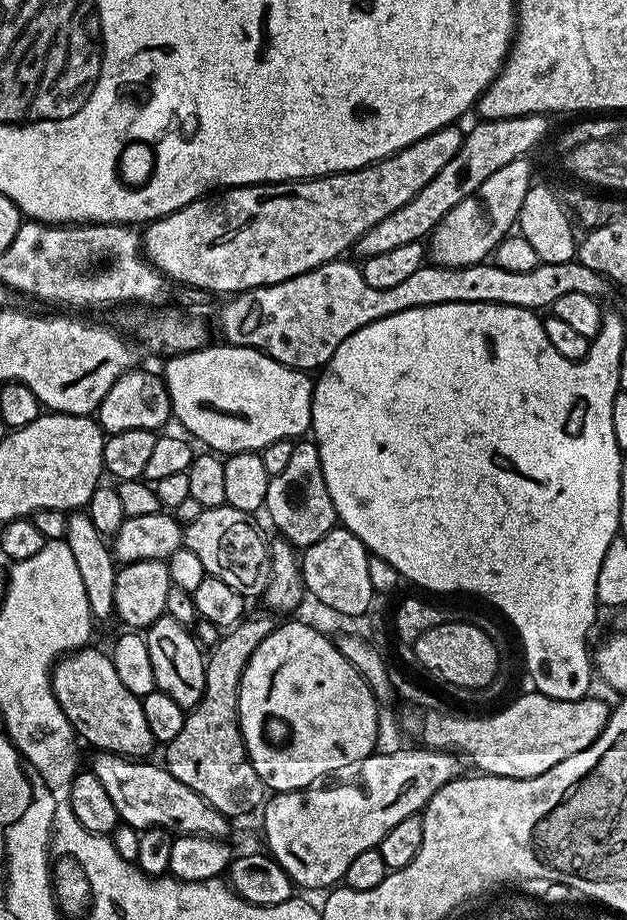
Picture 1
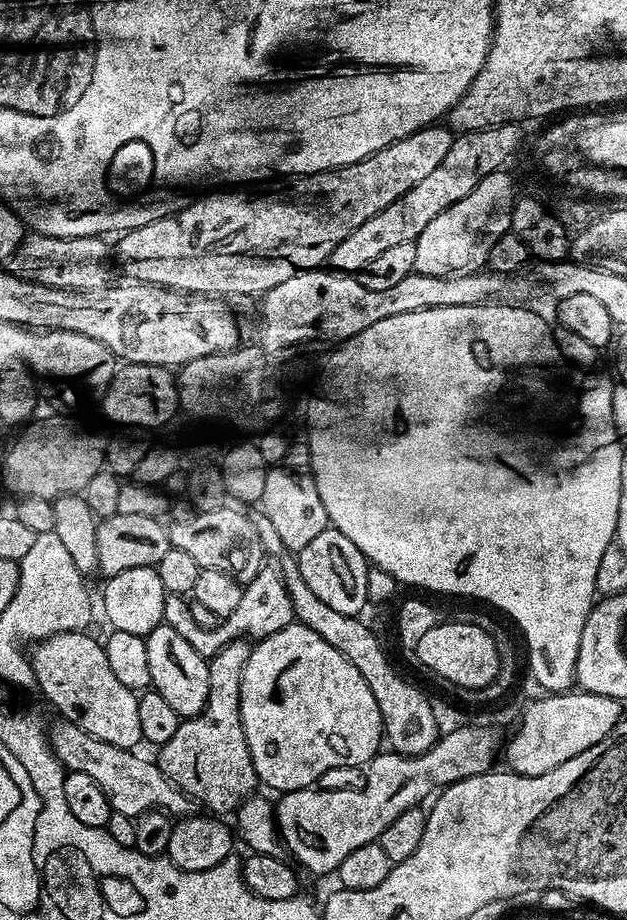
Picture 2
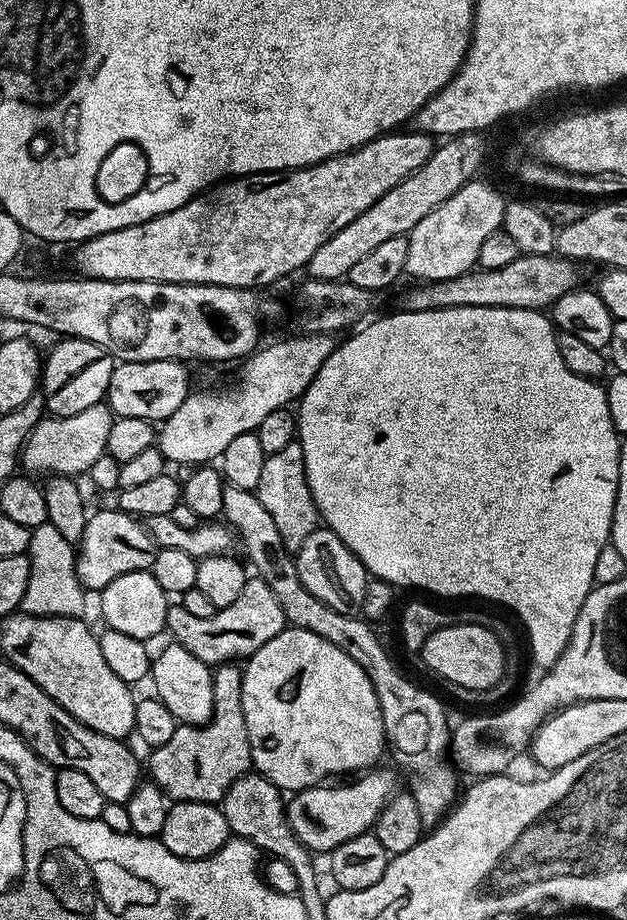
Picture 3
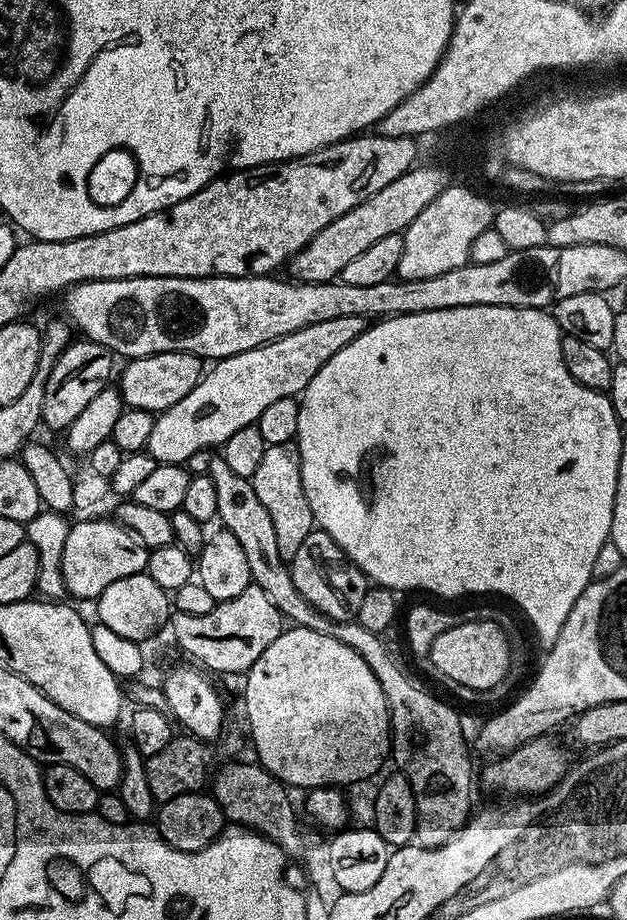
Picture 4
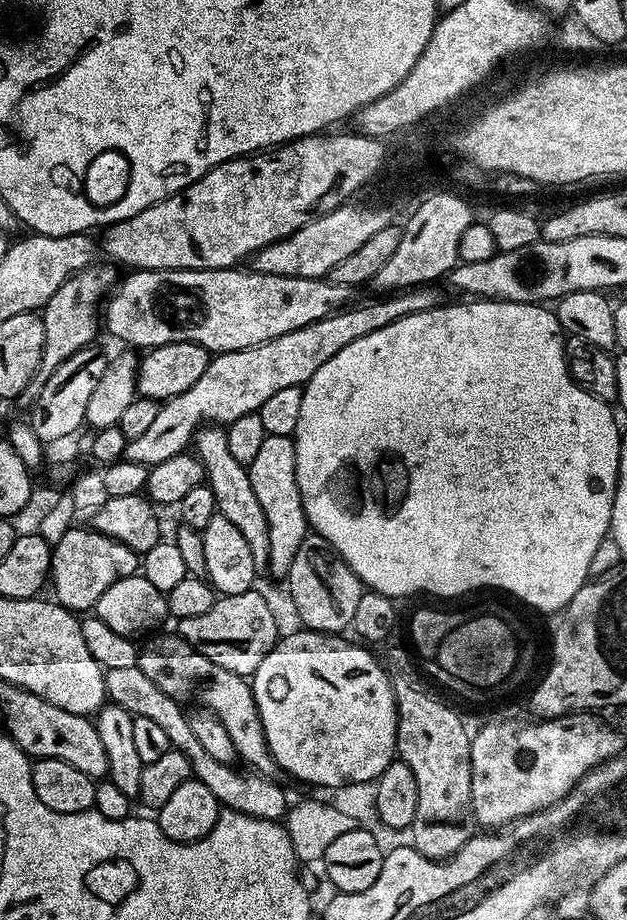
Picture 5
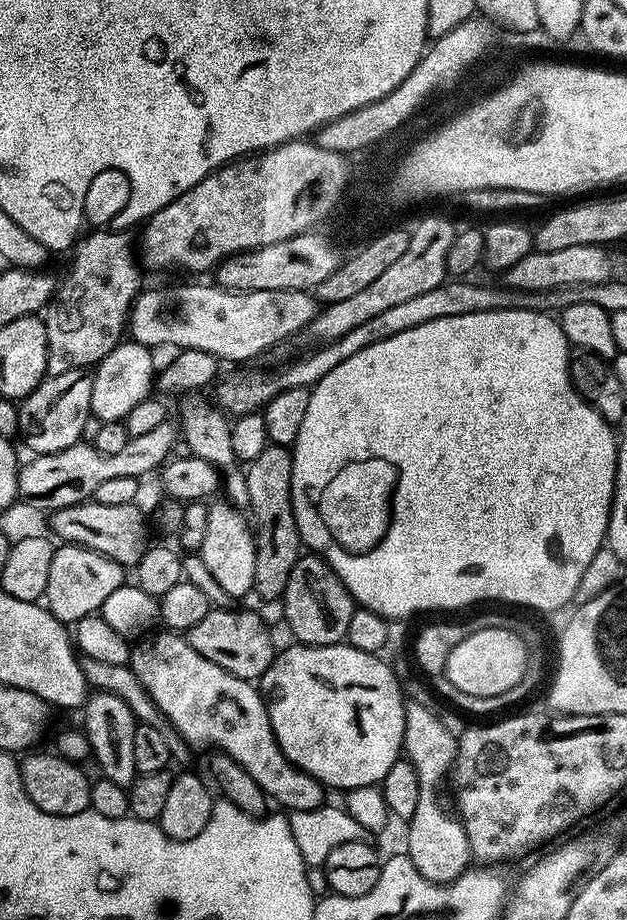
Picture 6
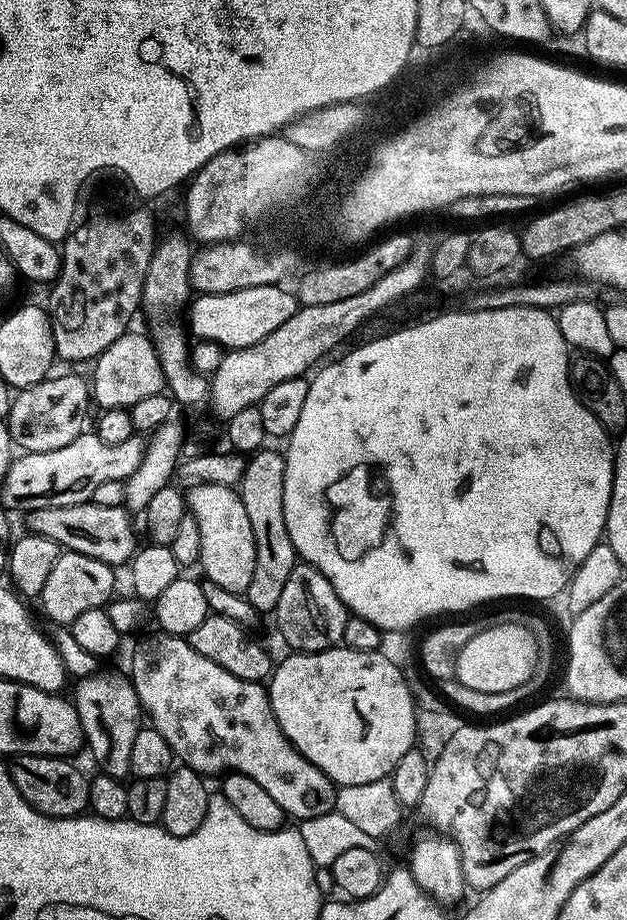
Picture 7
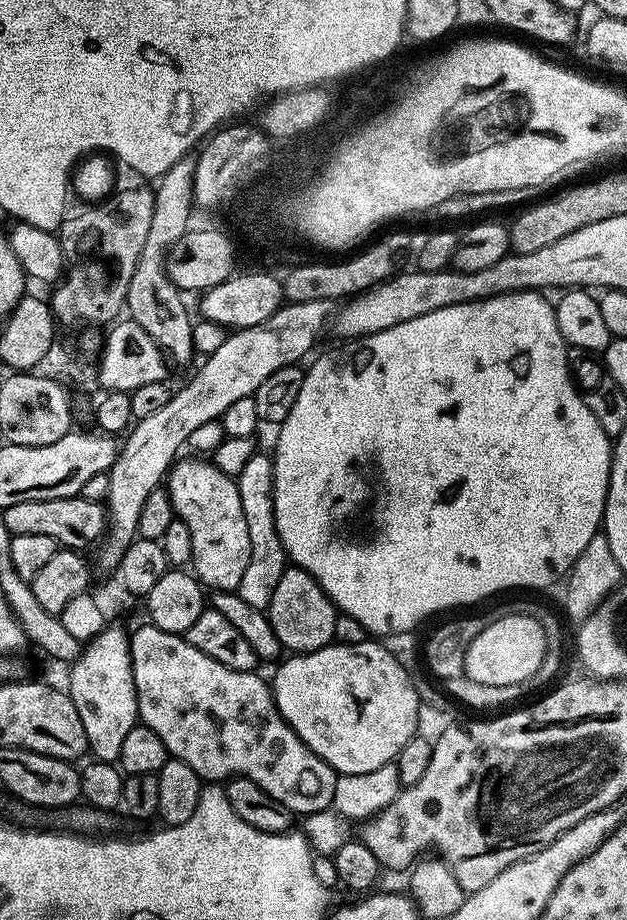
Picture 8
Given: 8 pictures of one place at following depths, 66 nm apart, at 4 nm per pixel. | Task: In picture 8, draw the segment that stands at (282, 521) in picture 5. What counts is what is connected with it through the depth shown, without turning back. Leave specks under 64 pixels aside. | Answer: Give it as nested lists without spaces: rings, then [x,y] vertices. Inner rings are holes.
[[[254,454],[246,466],[242,466],[240,475],[235,477],[238,486],[238,498],[242,498],[242,514],[246,514],[246,530],[250,530],[250,562],[246,566],[246,571],[242,574],[242,582],[238,589],[242,602],[250,602],[250,606],[255,608],[267,609],[270,598],[274,598],[274,586],[282,578],[284,569],[289,563],[288,553],[285,552],[282,542],[278,538],[278,526],[274,522],[274,466],[272,465],[272,456],[260,456]]]

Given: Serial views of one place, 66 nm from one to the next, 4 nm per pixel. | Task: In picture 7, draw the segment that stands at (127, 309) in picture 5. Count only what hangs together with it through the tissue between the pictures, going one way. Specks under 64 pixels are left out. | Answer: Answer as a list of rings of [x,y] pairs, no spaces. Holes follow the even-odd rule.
[[[271,284],[213,296],[197,295],[197,300],[191,301],[192,309],[188,312],[188,324],[194,334],[191,332],[191,335],[196,340],[209,340],[219,344],[224,350],[254,346],[274,334],[274,330],[278,330],[282,322],[295,314],[298,307],[295,295],[291,291],[283,292],[284,290],[279,284]]]

